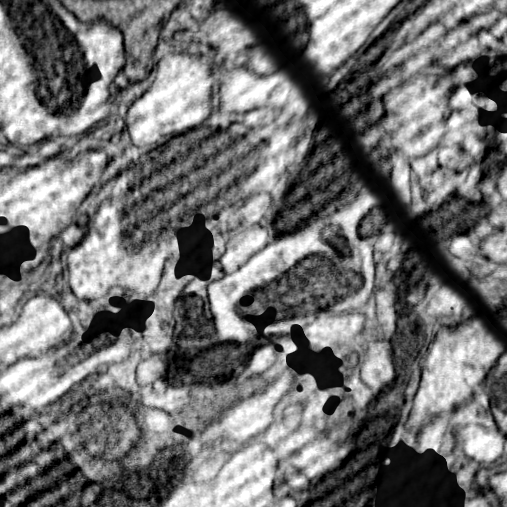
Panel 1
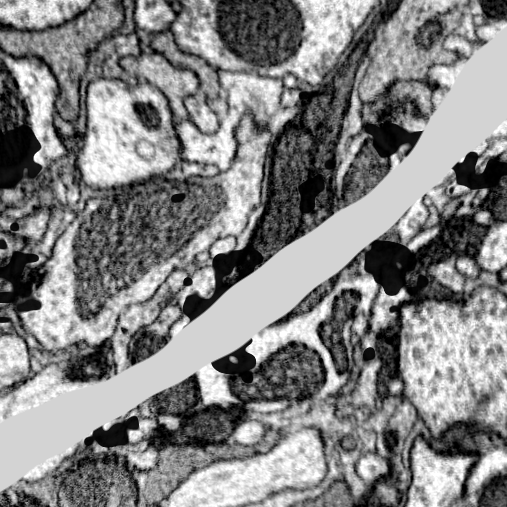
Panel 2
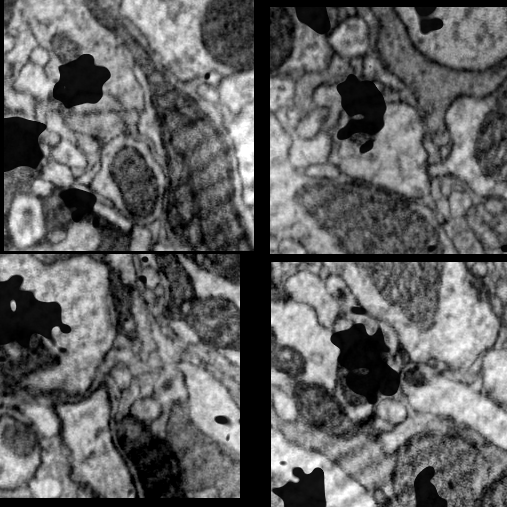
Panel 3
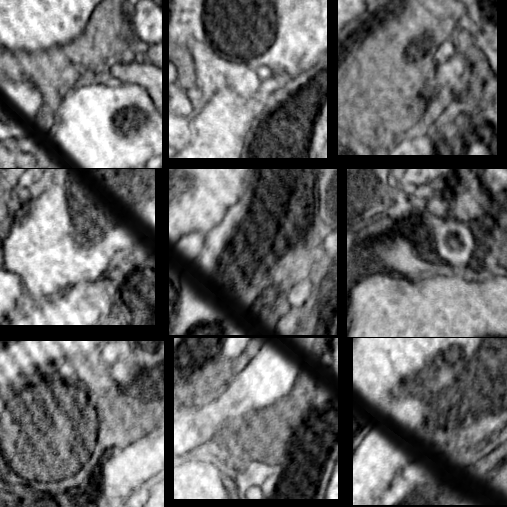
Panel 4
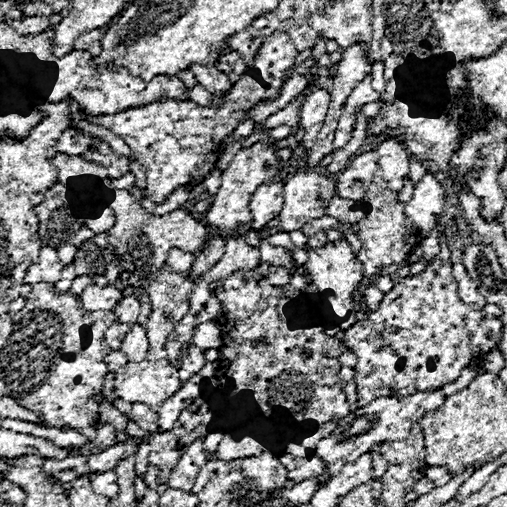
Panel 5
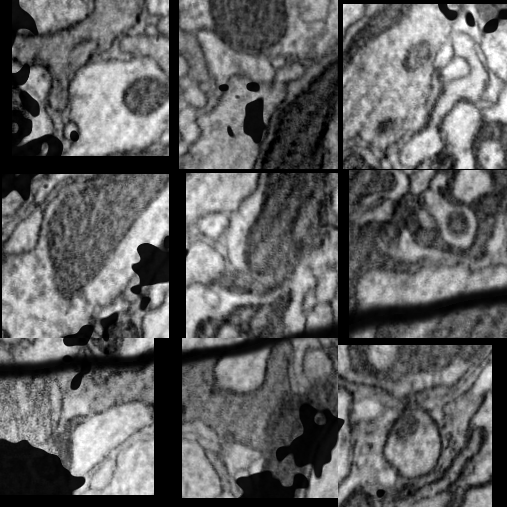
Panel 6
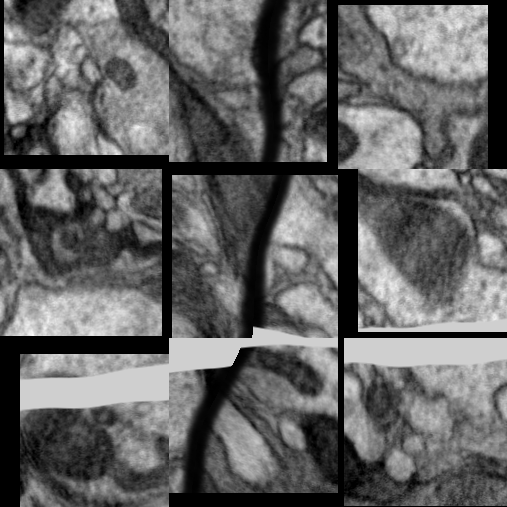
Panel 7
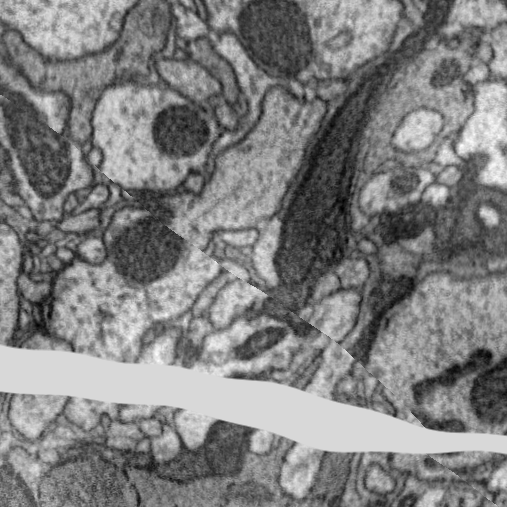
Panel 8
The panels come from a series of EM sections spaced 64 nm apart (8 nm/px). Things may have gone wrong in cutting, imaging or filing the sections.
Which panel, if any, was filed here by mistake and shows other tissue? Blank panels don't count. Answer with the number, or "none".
5

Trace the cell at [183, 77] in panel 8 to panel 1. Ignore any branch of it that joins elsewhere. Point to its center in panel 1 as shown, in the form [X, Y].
[234, 38]

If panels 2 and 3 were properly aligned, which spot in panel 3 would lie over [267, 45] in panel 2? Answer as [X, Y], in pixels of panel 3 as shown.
[234, 47]

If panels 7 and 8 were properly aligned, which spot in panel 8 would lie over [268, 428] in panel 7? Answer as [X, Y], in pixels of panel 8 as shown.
[280, 442]

